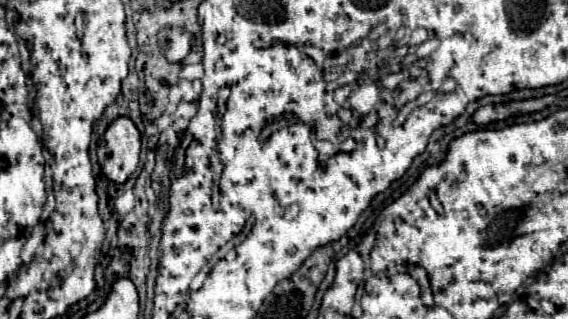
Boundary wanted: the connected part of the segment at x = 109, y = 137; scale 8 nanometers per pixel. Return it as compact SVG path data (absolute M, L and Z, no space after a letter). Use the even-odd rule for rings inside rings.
M116 118L98 144L98 162L104 174L124 184L138 168L140 132L130 118Z

